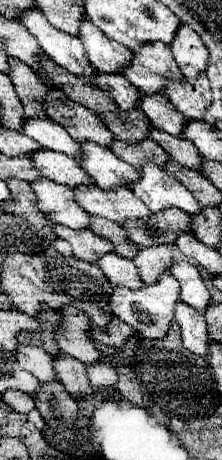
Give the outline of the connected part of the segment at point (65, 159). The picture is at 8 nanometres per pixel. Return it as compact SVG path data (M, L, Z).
M42 150L38 156L32 156L36 168L42 172L44 178L54 180L56 184L76 188L76 186L92 186L94 180L84 172L84 168L70 160L70 156L62 156L60 152Z

